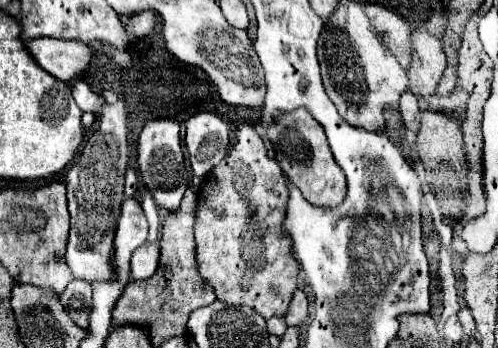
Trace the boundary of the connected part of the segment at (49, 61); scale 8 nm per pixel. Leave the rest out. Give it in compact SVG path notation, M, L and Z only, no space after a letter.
M37 37L27 43L35 61L61 81L71 81L85 73L91 65L91 47L77 39Z

